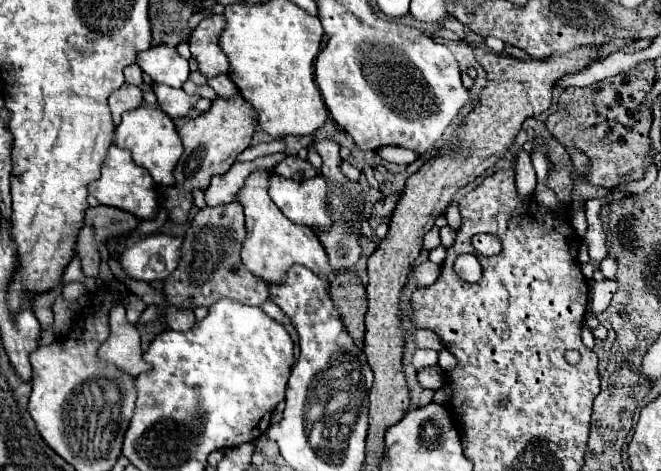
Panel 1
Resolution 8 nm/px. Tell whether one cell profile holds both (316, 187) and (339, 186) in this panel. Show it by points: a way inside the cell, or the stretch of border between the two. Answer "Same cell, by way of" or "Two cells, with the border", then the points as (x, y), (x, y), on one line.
Two cells, with the border (313, 227), (328, 229), (332, 225), (332, 219), (326, 204), (329, 184), (320, 175)

